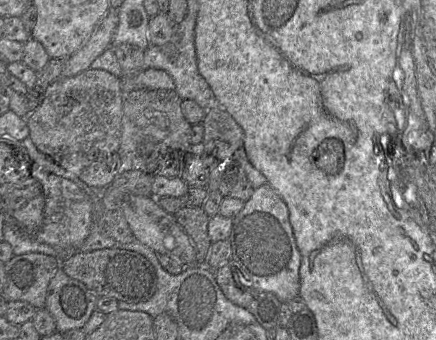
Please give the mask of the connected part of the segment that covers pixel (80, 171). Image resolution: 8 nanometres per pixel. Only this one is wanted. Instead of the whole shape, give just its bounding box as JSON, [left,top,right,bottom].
[25,68,124,197]

